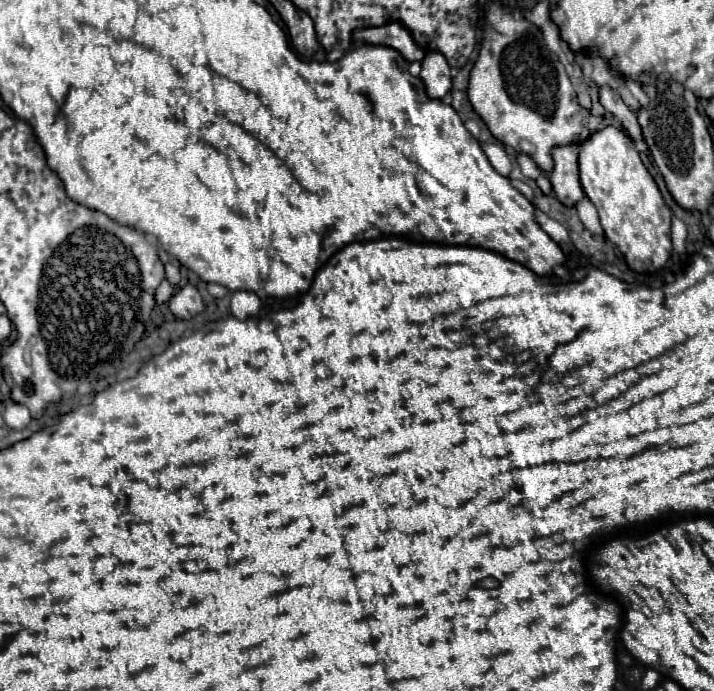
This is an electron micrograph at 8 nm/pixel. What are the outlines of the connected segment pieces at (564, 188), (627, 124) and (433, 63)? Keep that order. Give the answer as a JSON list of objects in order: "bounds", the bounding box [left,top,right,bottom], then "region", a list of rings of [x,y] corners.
[{"bounds":[551,145,585,207],"region":[[[565,145],[553,149],[555,167],[551,171],[551,183],[555,197],[565,207],[575,207],[585,197],[579,183],[579,165],[577,165],[579,151],[581,151],[579,145]]]},{"bounds":[599,87,645,143],"region":[[[603,87],[603,89],[599,91],[599,101],[601,101],[601,105],[603,105],[607,111],[611,111],[611,113],[623,123],[627,135],[629,135],[635,143],[643,143],[643,141],[645,141],[645,139],[643,139],[643,133],[641,133],[641,125],[639,125],[639,121],[637,121],[637,115],[621,101],[621,97],[619,97],[617,91],[613,91],[611,87]]]},{"bounds":[421,51,451,99],"region":[[[429,51],[421,63],[421,81],[431,99],[443,99],[451,91],[451,67],[441,53]]]}]

